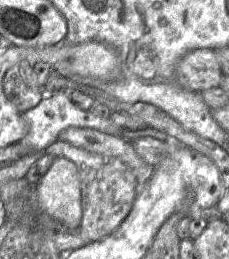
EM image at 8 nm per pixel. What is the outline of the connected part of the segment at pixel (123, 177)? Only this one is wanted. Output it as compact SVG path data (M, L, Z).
M60 140L48 146L44 153L67 158L77 167L81 193L81 236L88 242L96 242L110 235L127 217L134 204L138 181L132 170L118 158L92 153Z

